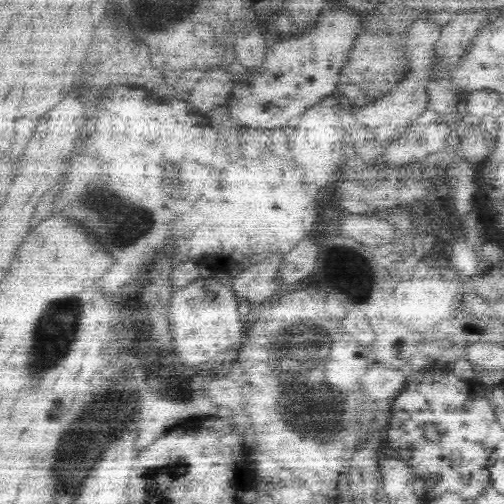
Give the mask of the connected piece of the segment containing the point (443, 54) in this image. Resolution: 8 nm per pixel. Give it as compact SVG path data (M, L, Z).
M468 9L455 13L443 23L442 36L436 42L440 65L451 67L465 53L471 38L485 26L493 13L486 9Z

